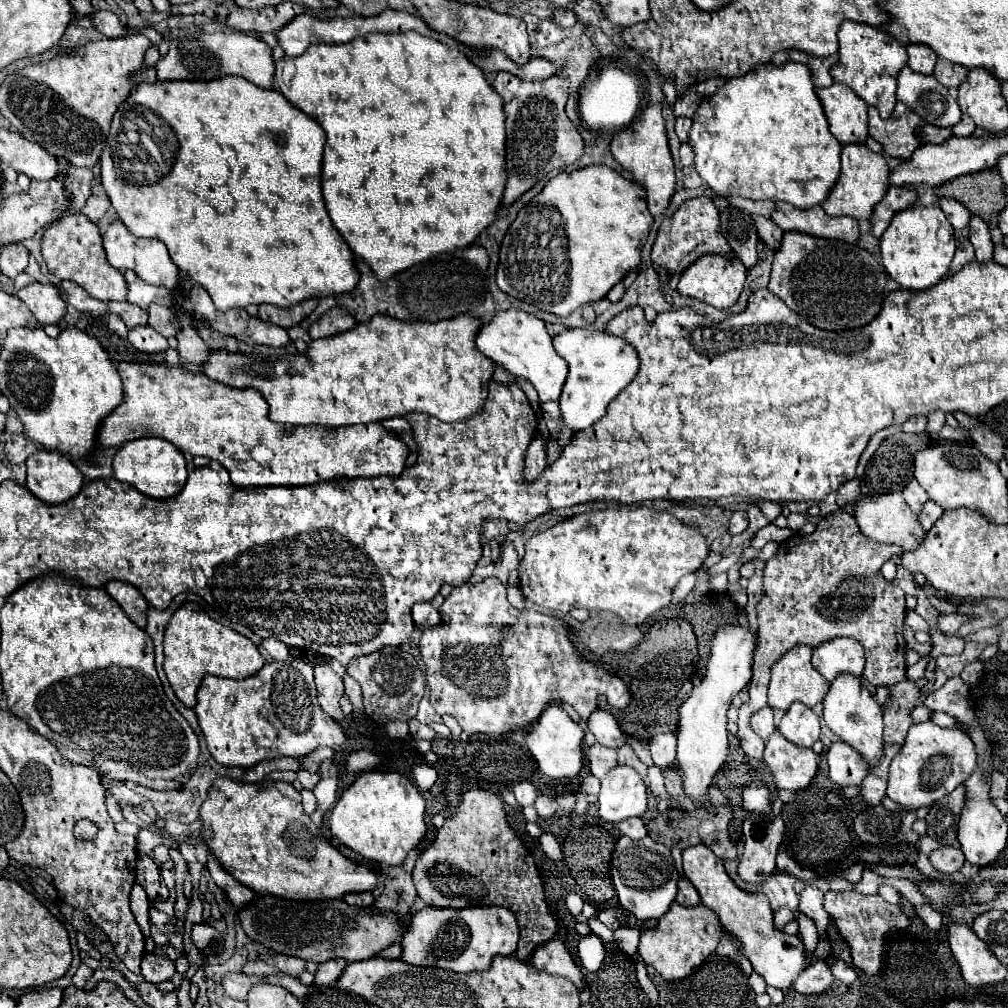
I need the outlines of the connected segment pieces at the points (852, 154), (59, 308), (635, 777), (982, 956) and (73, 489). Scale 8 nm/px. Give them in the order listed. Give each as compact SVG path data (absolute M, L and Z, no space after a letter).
M844 145L840 179L830 191L828 199L822 203L822 207L830 217L846 215L854 219L870 219L874 213L874 207L878 205L878 199L882 199L890 187L888 177L890 177L890 169L882 155L872 153L864 145Z
M32 283L20 289L16 295L26 303L26 307L32 311L32 315L42 327L48 323L58 325L66 315L66 301L62 301L56 285Z
M616 765L602 779L598 795L598 813L608 823L642 817L646 811L646 785L642 777L628 765Z
M950 921L948 927L948 945L952 949L952 955L956 963L962 969L962 977L978 987L978 985L990 985L1000 983L1006 977L1006 969L996 959L994 951L978 939L978 935L972 931L968 923Z
M40 449L26 461L26 489L44 503L58 505L78 495L84 485L84 475L78 467L58 451Z

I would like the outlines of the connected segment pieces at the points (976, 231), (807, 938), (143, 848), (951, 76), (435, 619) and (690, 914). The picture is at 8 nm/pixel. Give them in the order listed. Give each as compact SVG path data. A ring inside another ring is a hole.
M972 215L968 229L970 229L970 241L972 241L974 249L976 249L976 259L978 261L990 261L994 245L990 241L988 225L978 215Z
M800 915L800 917L798 917L798 925L800 925L802 943L804 943L804 949L806 949L806 959L808 959L808 963L810 963L810 961L814 961L814 951L816 951L816 945L818 945L816 925L814 925L806 915Z
M142 829L138 836L136 837L137 841L137 850L139 853L144 853L149 857L152 857L154 847L160 845L161 843L168 846L169 848L175 843L172 840L161 837L161 835L157 834L153 830L150 829Z
M938 57L936 69L934 69L934 77L936 77L942 85L946 85L946 87L958 87L958 85L966 79L966 75L968 75L968 69L966 69L966 67L956 65L956 63L948 61L948 59Z
M416 603L412 607L412 617L414 617L414 625L416 627L432 627L440 623L440 613L436 607L432 607L432 603Z
M672 903L670 909L650 927L640 927L640 943L638 953L646 965L652 965L666 981L684 979L694 969L702 965L702 961L716 949L722 937L722 927L718 915L704 907L684 907Z

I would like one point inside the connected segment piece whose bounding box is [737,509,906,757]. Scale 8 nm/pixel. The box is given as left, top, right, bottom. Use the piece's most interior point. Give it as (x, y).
(825, 585)

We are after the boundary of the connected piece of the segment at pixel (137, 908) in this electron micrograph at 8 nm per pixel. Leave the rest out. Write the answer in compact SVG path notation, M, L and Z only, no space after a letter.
M136 883L132 887L132 895L130 895L130 907L132 907L132 913L136 917L136 921L140 923L140 929L146 937L150 937L150 919L148 919L148 909L150 909L150 901L148 901L148 895L146 891L142 889L140 883Z

